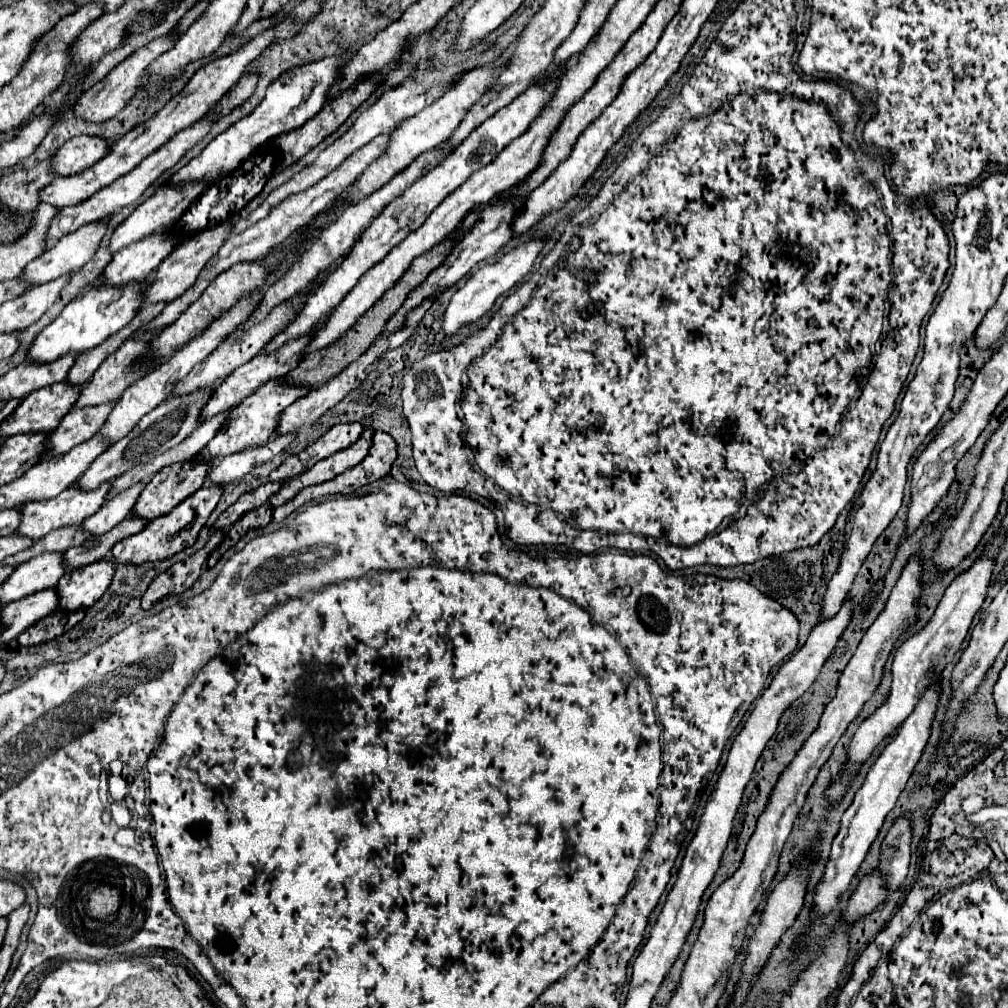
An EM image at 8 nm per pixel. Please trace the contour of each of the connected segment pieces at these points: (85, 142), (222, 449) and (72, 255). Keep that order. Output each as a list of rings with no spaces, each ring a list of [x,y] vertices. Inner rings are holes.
[[[80,135],[70,139],[62,149],[56,151],[50,175],[52,177],[70,177],[86,171],[88,167],[96,165],[108,151],[108,143],[100,137]]]
[[[268,381],[268,385],[262,385],[252,397],[244,399],[236,409],[230,411],[230,415],[226,417],[226,421],[222,423],[222,427],[218,429],[214,439],[194,457],[194,461],[196,463],[212,461],[212,459],[240,453],[244,449],[266,445],[270,435],[274,433],[278,421],[280,421],[282,409],[286,409],[290,403],[294,403],[302,395],[304,395],[304,389],[286,389],[280,385],[280,381]]]
[[[108,219],[92,223],[92,225],[86,225],[86,227],[80,227],[76,233],[70,233],[68,237],[62,237],[54,247],[46,249],[40,257],[30,261],[24,267],[24,271],[22,271],[22,275],[18,279],[26,281],[28,285],[42,285],[42,283],[48,283],[52,279],[58,279],[62,275],[74,273],[76,269],[80,269],[82,265],[86,265],[94,257],[96,249],[100,247],[100,241],[102,241],[102,237],[106,233],[106,223],[108,223]]]

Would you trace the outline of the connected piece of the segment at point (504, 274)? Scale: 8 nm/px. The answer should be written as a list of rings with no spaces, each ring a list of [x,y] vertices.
[[[530,241],[526,245],[518,245],[514,251],[510,251],[508,255],[504,255],[498,263],[494,265],[484,265],[480,267],[478,271],[474,271],[470,275],[470,279],[464,283],[464,287],[460,287],[452,299],[450,299],[450,305],[444,313],[444,319],[442,319],[442,331],[446,337],[458,333],[462,327],[470,325],[470,323],[476,323],[480,321],[490,309],[492,305],[496,303],[496,299],[500,295],[504,295],[506,291],[510,291],[516,283],[522,281],[522,277],[526,277],[534,265],[534,259],[538,257],[542,249],[542,241]]]

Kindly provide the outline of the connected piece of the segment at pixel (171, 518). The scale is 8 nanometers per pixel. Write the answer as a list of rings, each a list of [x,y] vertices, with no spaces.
[[[212,485],[200,487],[194,495],[190,495],[180,505],[176,505],[168,515],[162,515],[162,517],[150,521],[140,533],[120,541],[112,549],[110,559],[114,563],[120,563],[120,565],[130,565],[130,563],[132,565],[142,565],[146,561],[164,561],[164,559],[176,555],[178,551],[190,547],[196,541],[196,537],[198,537],[200,529],[204,527],[206,519],[210,517],[210,513],[214,511],[220,495],[222,495],[222,489],[212,489]]]

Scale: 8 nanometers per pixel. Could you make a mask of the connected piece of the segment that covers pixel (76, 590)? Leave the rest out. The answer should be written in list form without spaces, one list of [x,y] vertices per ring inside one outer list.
[[[96,561],[94,565],[80,567],[64,573],[56,585],[58,607],[62,611],[78,611],[92,607],[108,589],[114,575],[112,561]]]

